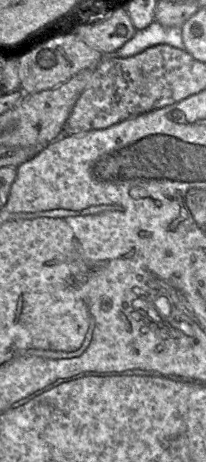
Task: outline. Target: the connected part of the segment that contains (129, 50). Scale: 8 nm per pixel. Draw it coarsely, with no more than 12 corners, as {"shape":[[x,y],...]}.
{"shape":[[157,21],[112,55],[127,58],[156,45],[185,50],[180,27]]}

